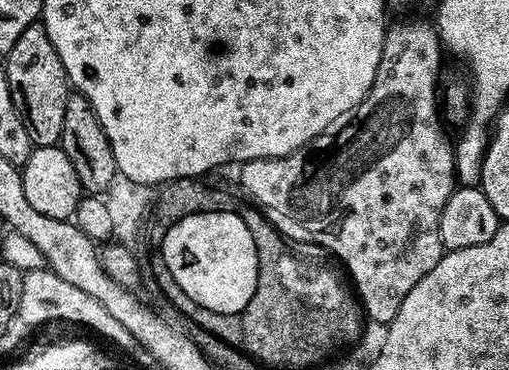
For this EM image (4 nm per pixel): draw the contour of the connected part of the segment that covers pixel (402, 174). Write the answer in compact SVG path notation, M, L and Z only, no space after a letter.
M398 20L395 24L393 21L386 29L376 78L372 82L368 94L345 121L345 124L347 123L345 128L327 130L312 142L308 142L287 156L245 161L241 165L242 173L238 176L243 190L255 200L251 201L261 209L263 215L275 225L287 241L303 240L306 244L319 244L320 247L327 248L332 255L342 259L343 266L350 271L350 276L354 279L353 287L356 289L357 299L360 301L365 315L369 319L371 316L376 323L382 324L381 326L388 326L394 321L400 310L400 302L404 302L404 298L408 298L408 290L412 290L412 286L416 286L416 282L420 282L420 278L424 278L424 274L428 274L428 270L432 270L432 266L436 266L436 262L440 262L440 258L444 254L440 238L440 214L456 187L456 173L454 171L454 144L446 137L446 132L442 129L444 120L440 115L438 75L442 72L442 52L444 53L444 45L438 35L437 27L431 21L430 24L426 20Z

